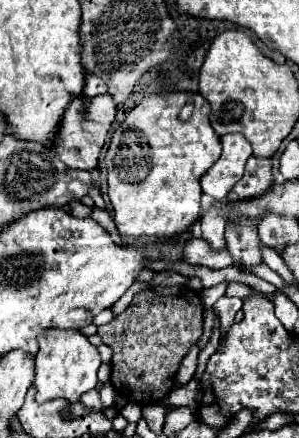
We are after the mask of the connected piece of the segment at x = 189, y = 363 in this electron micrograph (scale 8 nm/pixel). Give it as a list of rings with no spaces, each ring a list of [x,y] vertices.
[[[195,343],[195,345],[189,349],[189,353],[185,355],[185,359],[183,359],[181,367],[179,367],[179,373],[177,373],[177,381],[179,381],[181,385],[185,385],[185,383],[189,383],[189,381],[193,379],[193,375],[195,375],[195,371],[197,371],[197,357],[199,357],[199,353],[201,353],[201,349],[199,349],[199,345]]]

